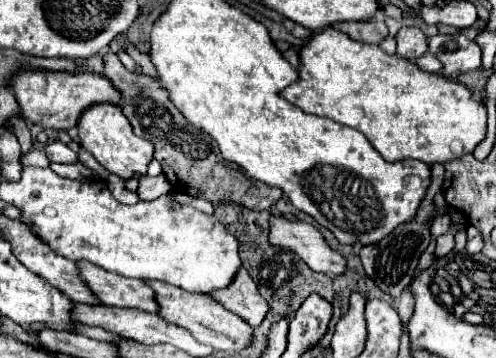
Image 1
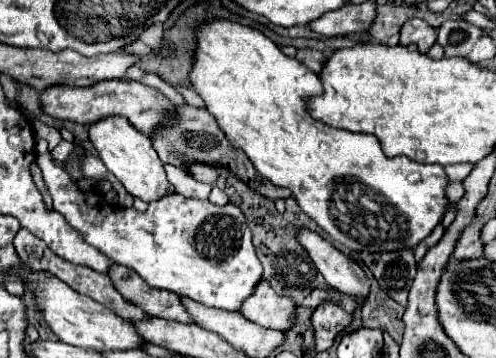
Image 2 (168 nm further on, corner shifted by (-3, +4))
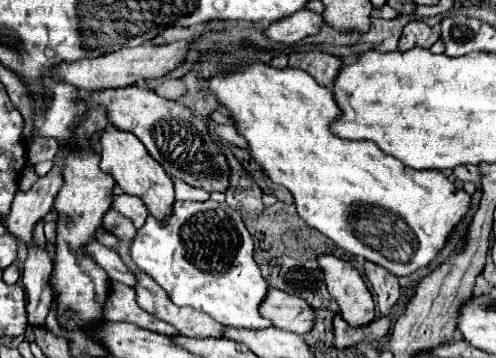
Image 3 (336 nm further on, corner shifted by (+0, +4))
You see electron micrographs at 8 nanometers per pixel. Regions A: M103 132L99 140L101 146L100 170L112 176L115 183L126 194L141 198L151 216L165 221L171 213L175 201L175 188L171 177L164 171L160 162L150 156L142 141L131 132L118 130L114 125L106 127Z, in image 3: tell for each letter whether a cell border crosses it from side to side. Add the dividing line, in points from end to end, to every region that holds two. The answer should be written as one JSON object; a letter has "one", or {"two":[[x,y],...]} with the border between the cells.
{"A":"one"}

